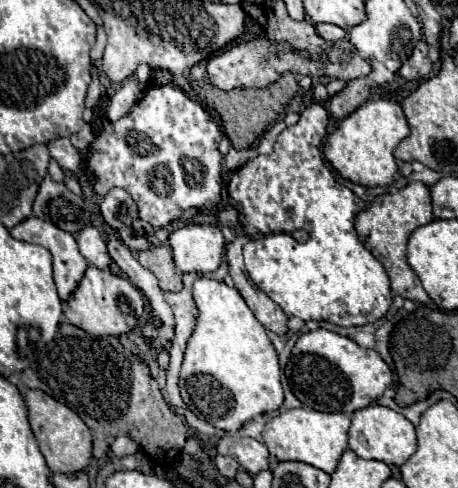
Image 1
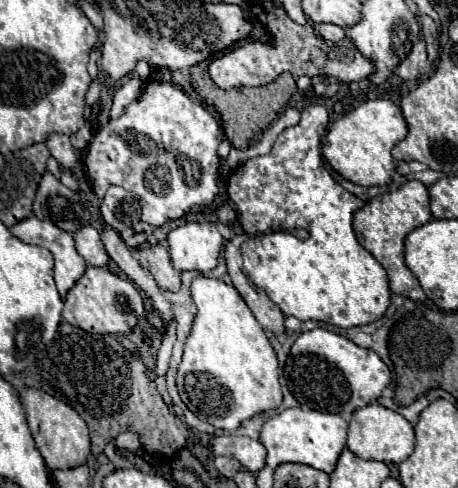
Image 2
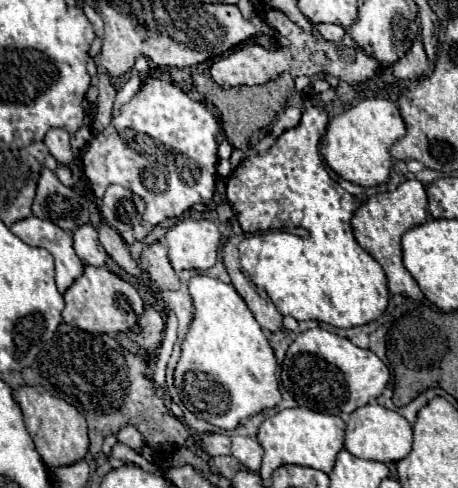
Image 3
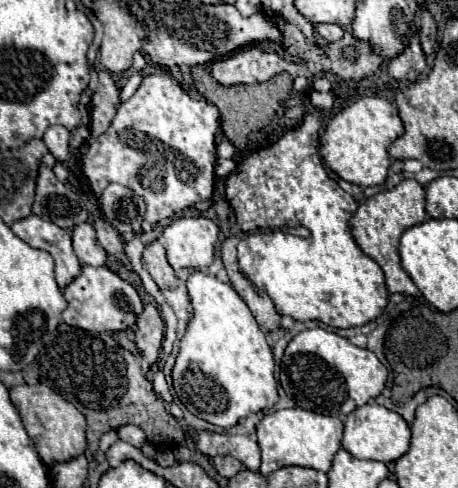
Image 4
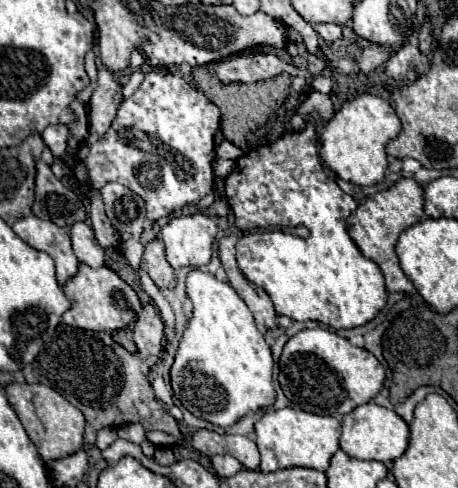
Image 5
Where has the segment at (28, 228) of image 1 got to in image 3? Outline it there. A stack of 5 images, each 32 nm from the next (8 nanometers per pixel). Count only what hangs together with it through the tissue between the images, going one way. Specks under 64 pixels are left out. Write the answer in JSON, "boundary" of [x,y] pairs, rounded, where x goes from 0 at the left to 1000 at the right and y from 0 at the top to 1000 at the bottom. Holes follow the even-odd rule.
{"boundary":[[[79,443],[52,447],[22,463],[22,471],[57,500],[100,508],[122,537],[122,586],[131,598],[175,566],[183,541],[157,508],[157,475],[144,475],[114,459],[109,451],[87,451]]]}

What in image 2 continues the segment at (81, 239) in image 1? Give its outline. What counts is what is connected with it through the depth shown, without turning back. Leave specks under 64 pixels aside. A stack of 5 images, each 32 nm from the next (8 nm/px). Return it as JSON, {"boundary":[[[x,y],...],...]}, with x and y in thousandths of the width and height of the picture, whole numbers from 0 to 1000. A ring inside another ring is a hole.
{"boundary":[[[183,463],[162,475],[162,496],[166,496],[166,516],[201,545],[231,545],[240,533],[236,516],[227,516],[227,500],[218,492],[218,480],[201,463]]]}

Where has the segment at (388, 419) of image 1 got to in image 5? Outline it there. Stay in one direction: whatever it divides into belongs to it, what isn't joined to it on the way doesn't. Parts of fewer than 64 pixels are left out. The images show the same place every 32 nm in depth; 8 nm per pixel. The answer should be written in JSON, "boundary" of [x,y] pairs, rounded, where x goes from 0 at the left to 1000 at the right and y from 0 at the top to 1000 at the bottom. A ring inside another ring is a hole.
{"boundary":[[[799,824],[773,836],[747,861],[747,889],[742,889],[742,918],[782,943],[825,943],[825,947],[856,947],[882,930],[891,914],[891,869],[856,840],[825,832],[817,824]]]}

